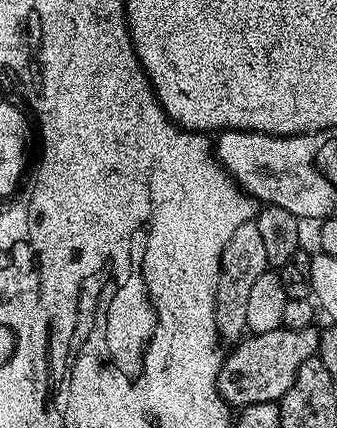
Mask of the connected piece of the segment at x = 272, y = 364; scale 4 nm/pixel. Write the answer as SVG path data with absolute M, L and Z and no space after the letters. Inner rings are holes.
M314 324L301 330L280 327L264 333L253 333L244 336L243 340L234 346L232 353L228 352L223 359L223 366L217 375L217 388L223 402L228 407L242 407L249 403L278 402L280 397L293 387L293 379L297 379L297 367L305 363L305 359L316 356L319 352L320 330Z

